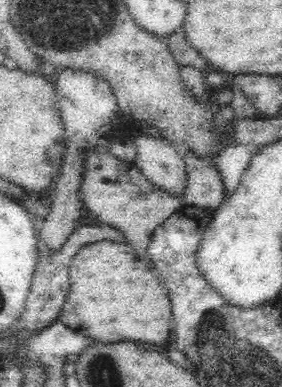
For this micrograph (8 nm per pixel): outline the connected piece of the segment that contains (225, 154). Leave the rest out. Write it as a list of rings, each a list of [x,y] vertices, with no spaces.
[[[225,144],[218,149],[214,163],[225,184],[223,202],[237,189],[243,172],[247,169],[255,147],[243,144]]]

